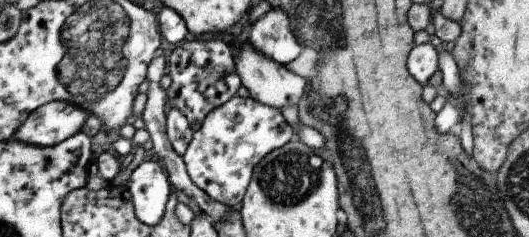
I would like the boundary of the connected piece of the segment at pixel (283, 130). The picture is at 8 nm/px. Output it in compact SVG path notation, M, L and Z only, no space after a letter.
M235 95L205 116L199 129L192 132L192 139L181 157L197 188L210 199L236 209L245 194L255 163L293 137L294 131L279 109L255 102L251 97Z

